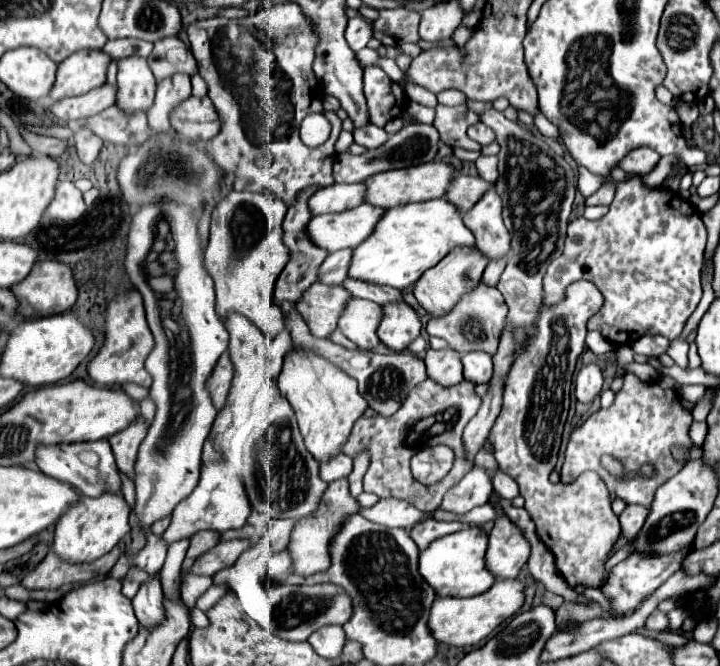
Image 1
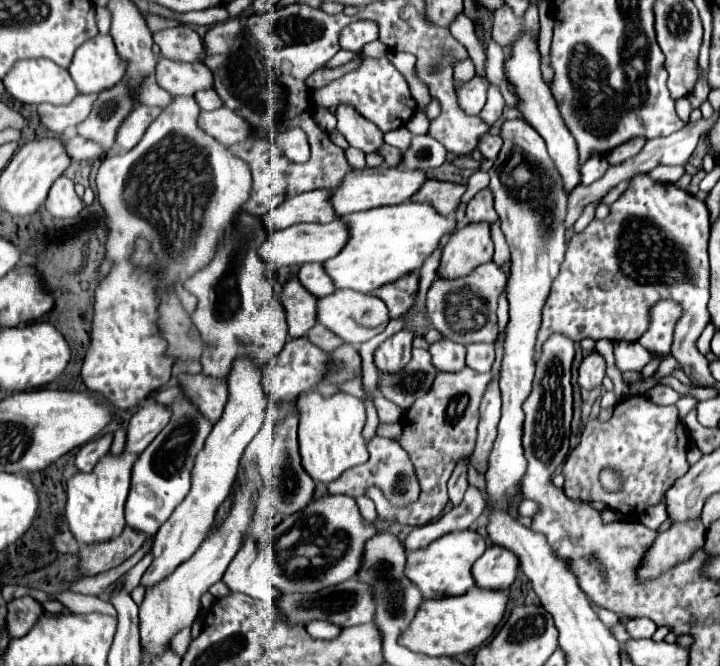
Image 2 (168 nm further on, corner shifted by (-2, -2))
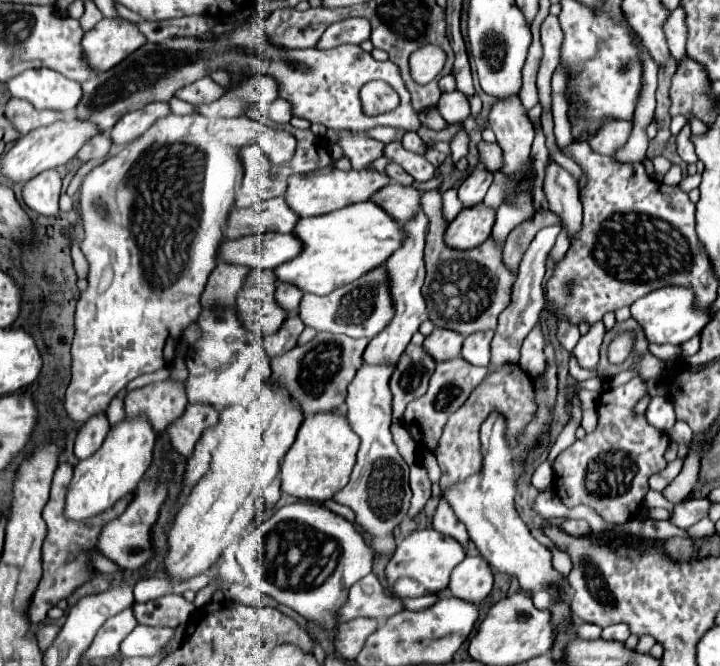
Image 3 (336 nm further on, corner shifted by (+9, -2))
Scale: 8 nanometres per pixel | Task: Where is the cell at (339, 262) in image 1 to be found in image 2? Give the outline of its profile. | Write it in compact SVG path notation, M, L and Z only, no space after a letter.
M323 263L303 265L299 269L299 281L309 293L313 293L317 297L325 297L335 291L335 285L331 283L327 271L323 271Z

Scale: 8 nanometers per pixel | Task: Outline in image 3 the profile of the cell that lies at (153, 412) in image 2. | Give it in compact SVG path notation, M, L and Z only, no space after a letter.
M168 377L164 381L128 391L124 397L124 405L128 417L144 413L152 423L154 431L162 433L172 421L176 421L184 413L184 407L188 405L184 381L176 383Z

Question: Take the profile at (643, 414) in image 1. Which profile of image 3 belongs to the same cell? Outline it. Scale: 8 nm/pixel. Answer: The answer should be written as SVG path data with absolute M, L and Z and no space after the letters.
M634 377L626 385L602 393L596 431L556 457L554 489L566 507L588 505L604 521L622 525L644 505L648 479L668 465L664 451L670 439L666 439L666 435L656 427L648 425L644 415L634 415L634 405L644 397L640 395L640 389L646 389L646 383L640 377Z

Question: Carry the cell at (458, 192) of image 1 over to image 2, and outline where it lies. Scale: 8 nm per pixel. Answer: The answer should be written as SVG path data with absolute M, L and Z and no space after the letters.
M429 179L421 191L413 197L413 201L419 203L431 203L441 215L453 215L457 207L461 205L461 197L467 191L465 185L459 183L449 183L449 181L437 181Z

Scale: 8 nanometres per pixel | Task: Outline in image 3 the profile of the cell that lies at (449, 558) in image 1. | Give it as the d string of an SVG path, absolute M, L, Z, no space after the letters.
M422 529L410 533L394 551L392 559L386 567L386 583L388 589L404 599L404 597L420 597L428 593L442 593L448 587L452 569L466 557L464 547L452 537L444 537L434 529Z

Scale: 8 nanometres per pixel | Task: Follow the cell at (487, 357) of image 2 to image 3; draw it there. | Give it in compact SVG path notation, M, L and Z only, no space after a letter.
M478 331L476 335L468 335L462 345L462 357L472 365L488 365L490 341L494 331Z

